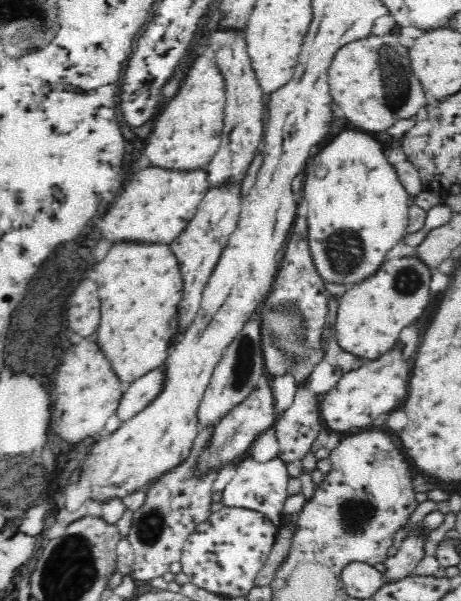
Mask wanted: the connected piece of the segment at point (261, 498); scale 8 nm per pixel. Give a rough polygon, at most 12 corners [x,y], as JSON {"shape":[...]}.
{"shape":[[252,456],[223,490],[224,506],[252,509],[282,523],[287,464]]}

